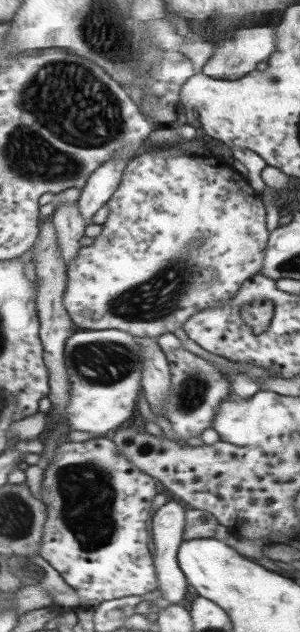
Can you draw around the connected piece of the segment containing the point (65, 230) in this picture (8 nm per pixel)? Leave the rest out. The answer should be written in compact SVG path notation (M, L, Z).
M79 201L58 206L54 212L54 222L58 227L62 256L66 260L66 266L70 266L83 250L82 238L86 236L89 222L82 214Z

